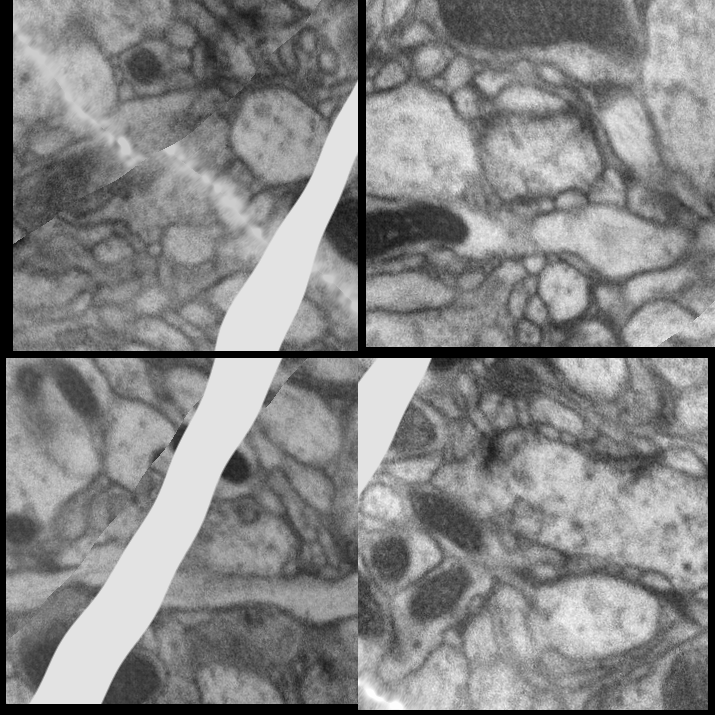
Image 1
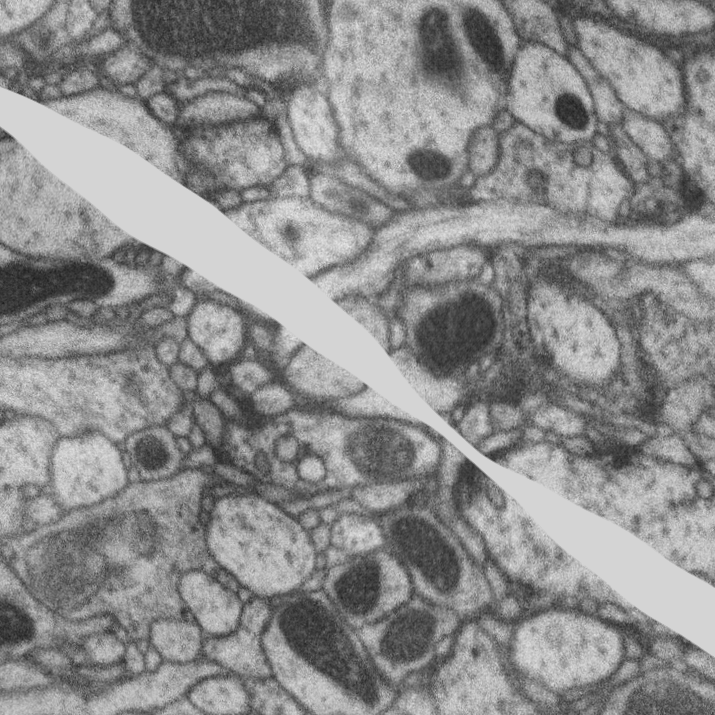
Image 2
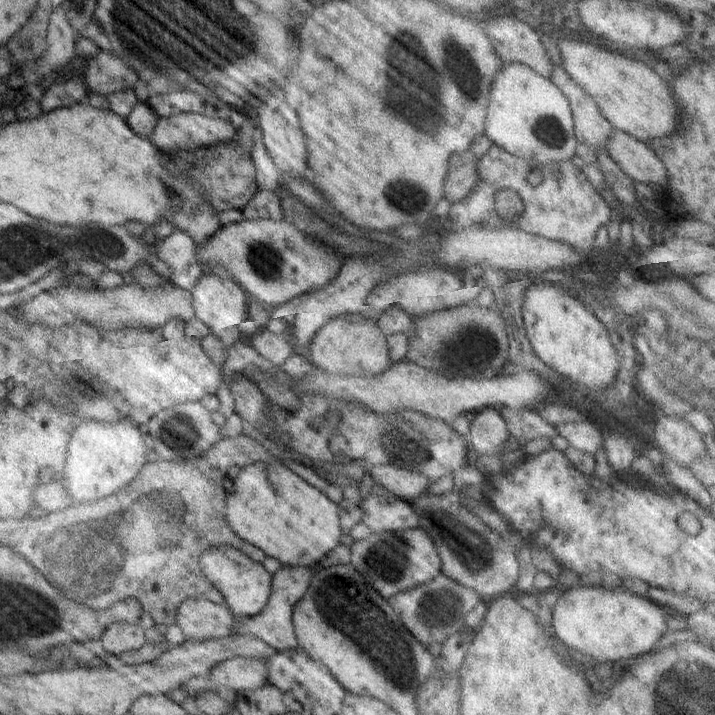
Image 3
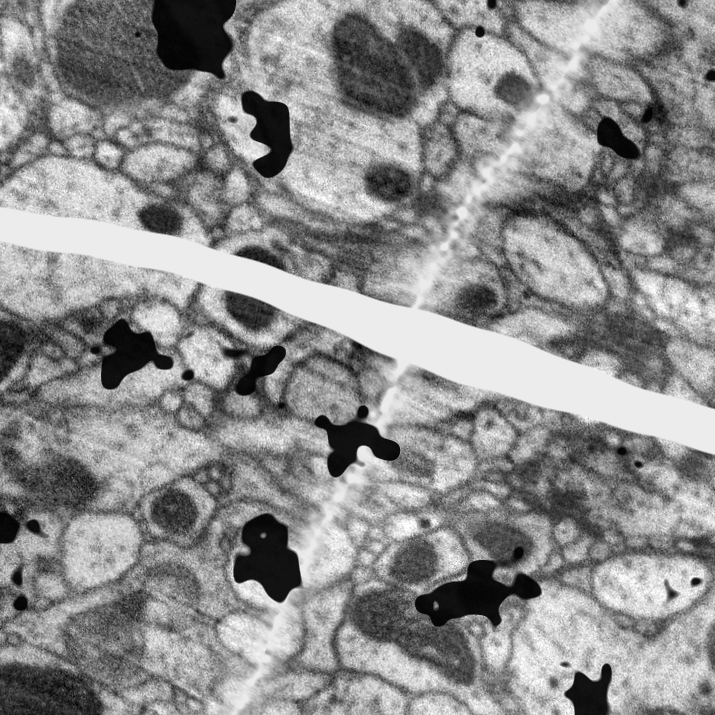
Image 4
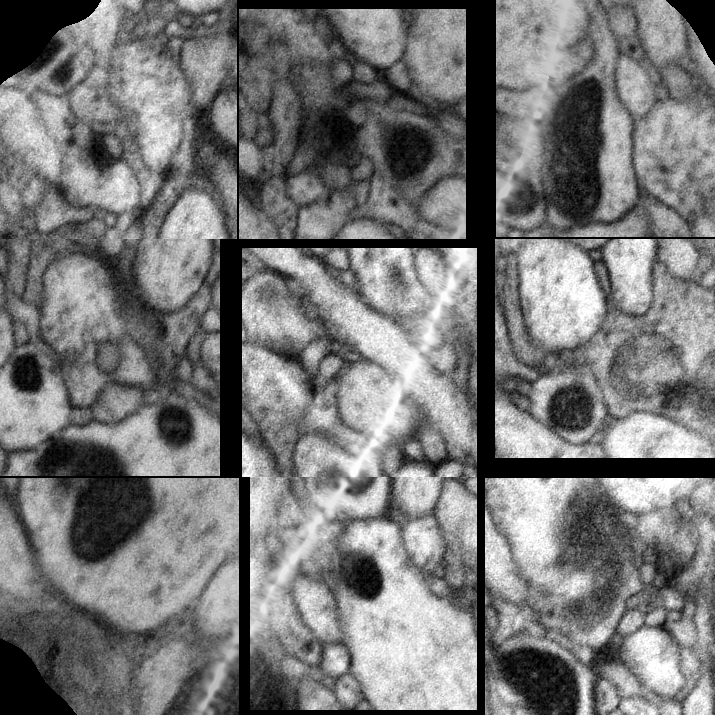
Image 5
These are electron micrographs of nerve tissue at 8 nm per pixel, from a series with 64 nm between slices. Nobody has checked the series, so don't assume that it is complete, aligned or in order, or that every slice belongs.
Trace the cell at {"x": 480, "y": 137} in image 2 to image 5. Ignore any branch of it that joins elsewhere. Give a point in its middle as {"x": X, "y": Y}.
{"x": 116, "y": 401}

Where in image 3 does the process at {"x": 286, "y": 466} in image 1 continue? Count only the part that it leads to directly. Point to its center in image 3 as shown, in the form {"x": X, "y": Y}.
{"x": 633, "y": 156}

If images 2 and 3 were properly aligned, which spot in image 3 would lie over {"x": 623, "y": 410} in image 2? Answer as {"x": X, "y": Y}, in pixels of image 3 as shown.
{"x": 623, "y": 426}

